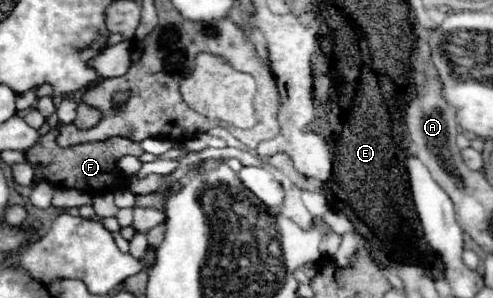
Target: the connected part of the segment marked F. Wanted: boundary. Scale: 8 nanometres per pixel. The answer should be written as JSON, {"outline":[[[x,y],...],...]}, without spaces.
{"outline":[[[55,130],[41,136],[41,140],[25,152],[25,156],[33,164],[39,180],[43,178],[55,186],[61,184],[63,188],[79,188],[79,190],[105,190],[109,186],[113,188],[117,184],[117,174],[111,174],[111,172],[115,172],[115,160],[125,154],[139,156],[139,154],[143,154],[143,150],[139,148],[139,144],[131,142],[129,138],[109,138],[103,142],[61,148],[55,142]]]}

